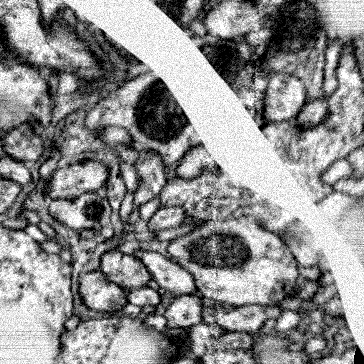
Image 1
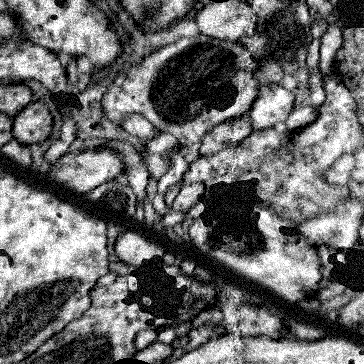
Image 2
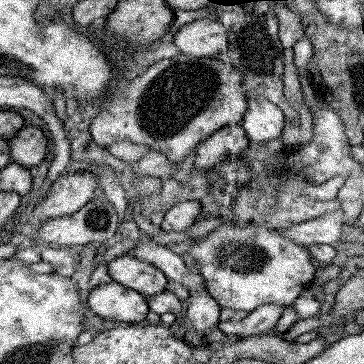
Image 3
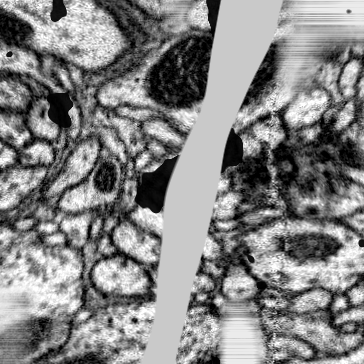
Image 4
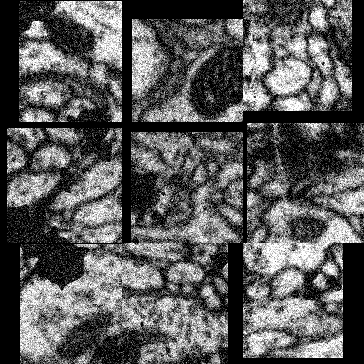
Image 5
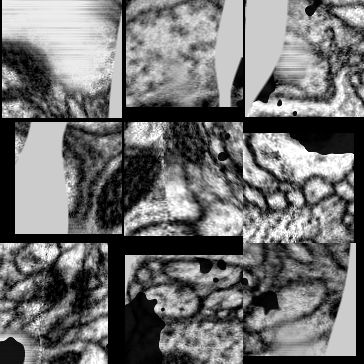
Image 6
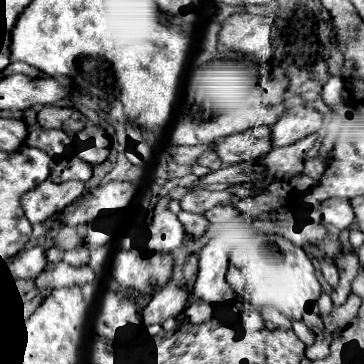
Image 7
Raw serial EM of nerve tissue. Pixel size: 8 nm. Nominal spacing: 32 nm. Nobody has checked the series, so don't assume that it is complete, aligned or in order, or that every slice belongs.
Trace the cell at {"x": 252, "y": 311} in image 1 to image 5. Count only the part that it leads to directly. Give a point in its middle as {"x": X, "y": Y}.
{"x": 289, "y": 282}

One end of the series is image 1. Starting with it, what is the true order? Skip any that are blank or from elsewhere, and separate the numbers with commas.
1, 2, 3, 4, 5, 6, 7

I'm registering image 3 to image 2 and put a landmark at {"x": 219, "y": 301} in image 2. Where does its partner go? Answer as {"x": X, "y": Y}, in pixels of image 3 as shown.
{"x": 213, "y": 363}

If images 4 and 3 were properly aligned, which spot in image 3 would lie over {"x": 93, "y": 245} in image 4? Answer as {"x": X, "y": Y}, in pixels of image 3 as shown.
{"x": 85, "y": 276}

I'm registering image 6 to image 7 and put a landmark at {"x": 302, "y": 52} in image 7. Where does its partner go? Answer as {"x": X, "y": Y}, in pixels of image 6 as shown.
{"x": 188, "y": 141}

